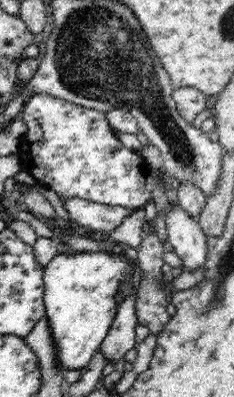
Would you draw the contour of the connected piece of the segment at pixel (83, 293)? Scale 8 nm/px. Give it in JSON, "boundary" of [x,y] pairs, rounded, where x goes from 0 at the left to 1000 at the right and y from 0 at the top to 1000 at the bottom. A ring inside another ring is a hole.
{"boundary":[[[457,632],[248,640],[184,675],[192,798],[239,872],[248,929],[342,932],[385,914],[491,806],[509,718],[568,688],[564,655]]]}

